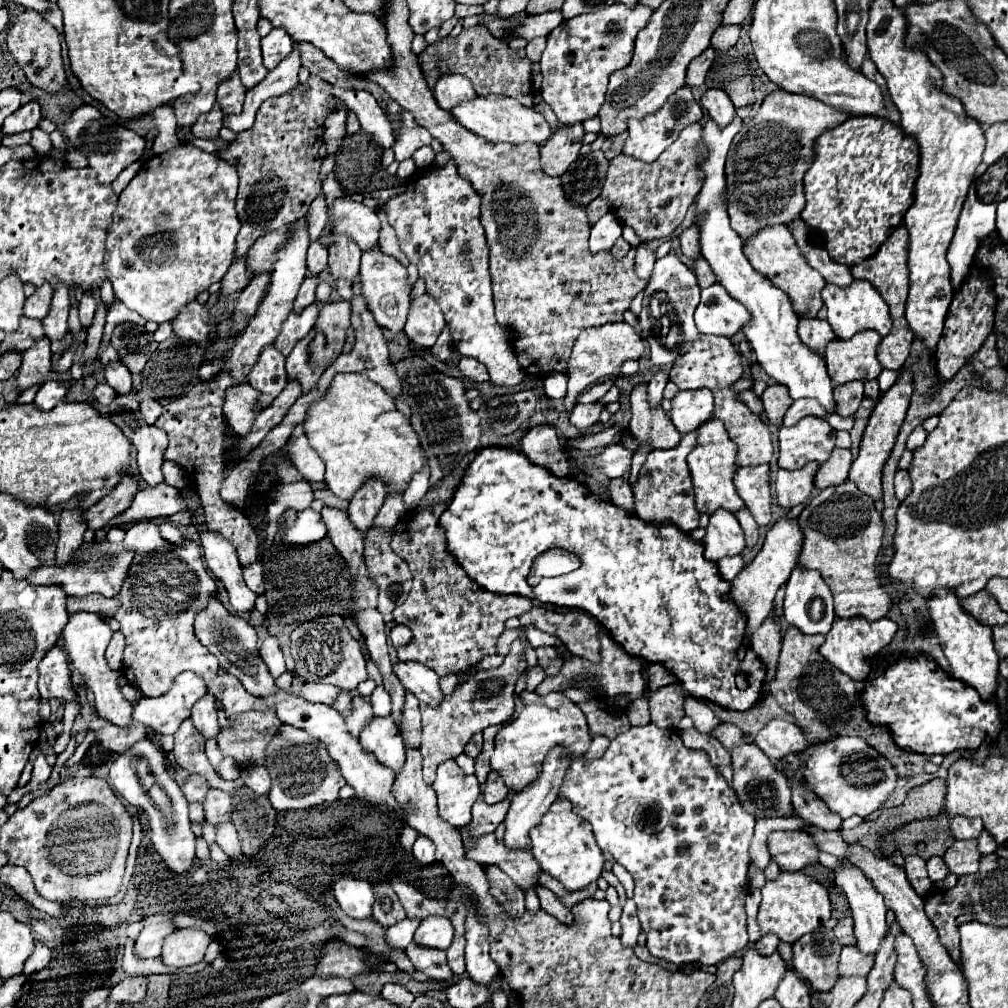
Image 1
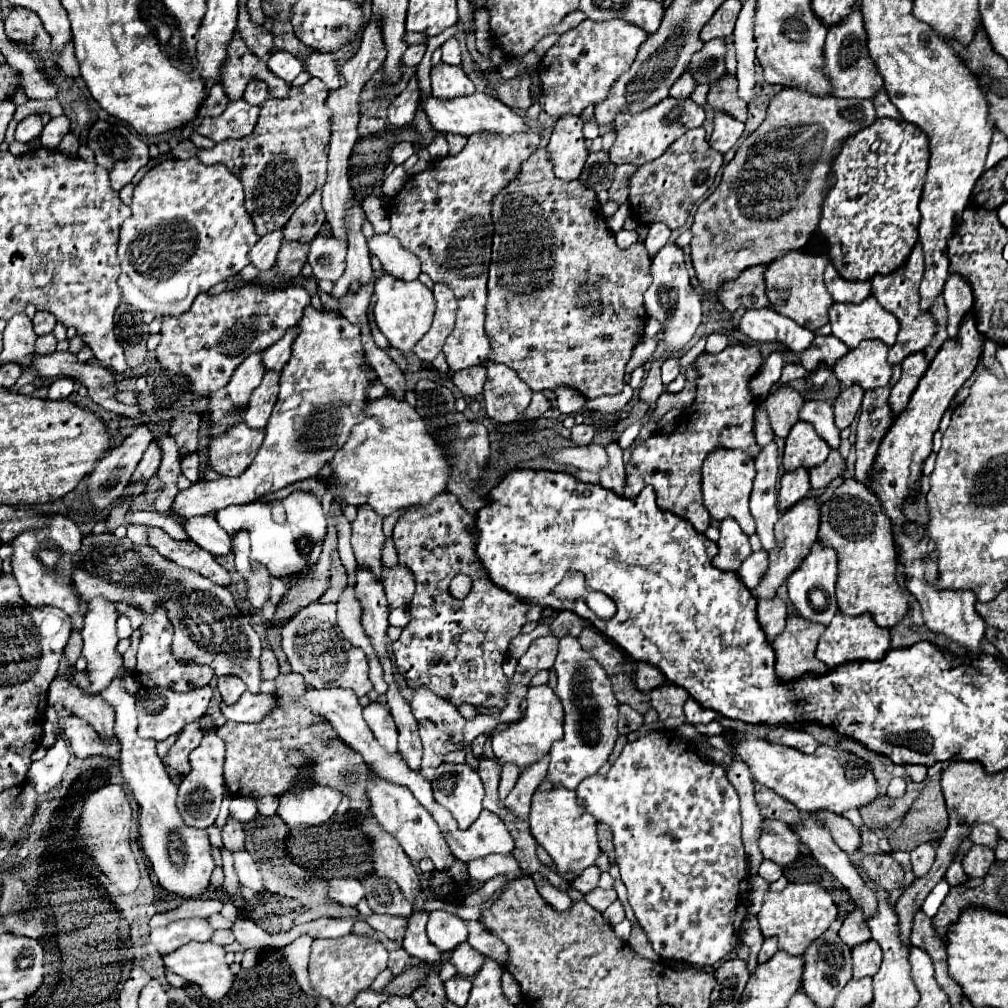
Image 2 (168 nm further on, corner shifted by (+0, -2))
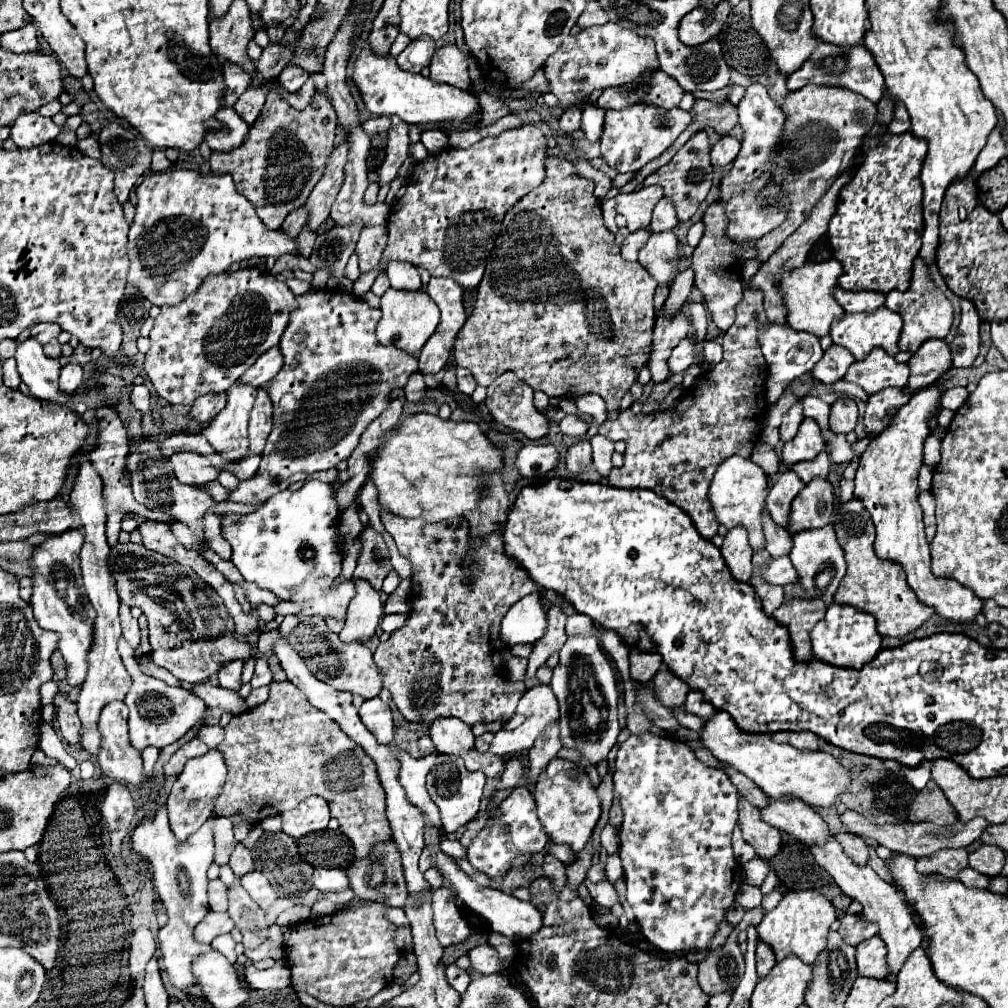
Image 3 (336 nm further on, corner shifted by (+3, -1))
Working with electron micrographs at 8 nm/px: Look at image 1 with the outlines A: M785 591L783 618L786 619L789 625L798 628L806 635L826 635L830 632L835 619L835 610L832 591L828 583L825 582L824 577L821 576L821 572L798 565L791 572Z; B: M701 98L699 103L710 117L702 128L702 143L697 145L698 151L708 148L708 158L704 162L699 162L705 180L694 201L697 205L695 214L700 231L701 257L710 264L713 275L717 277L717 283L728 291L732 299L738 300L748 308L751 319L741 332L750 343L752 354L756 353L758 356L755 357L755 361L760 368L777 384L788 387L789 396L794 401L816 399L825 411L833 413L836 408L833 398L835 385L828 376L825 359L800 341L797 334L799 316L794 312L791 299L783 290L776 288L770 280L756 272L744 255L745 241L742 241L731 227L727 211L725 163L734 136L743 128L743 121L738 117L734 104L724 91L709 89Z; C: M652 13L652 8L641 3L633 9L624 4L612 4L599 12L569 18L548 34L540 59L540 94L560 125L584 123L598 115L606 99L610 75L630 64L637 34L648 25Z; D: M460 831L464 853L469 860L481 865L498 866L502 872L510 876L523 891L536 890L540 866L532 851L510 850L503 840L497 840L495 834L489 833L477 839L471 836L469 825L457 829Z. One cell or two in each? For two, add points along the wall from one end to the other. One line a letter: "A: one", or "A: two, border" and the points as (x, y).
A: one
B: two, border (737, 115), (723, 128), (713, 119), (710, 119)
C: one
D: one

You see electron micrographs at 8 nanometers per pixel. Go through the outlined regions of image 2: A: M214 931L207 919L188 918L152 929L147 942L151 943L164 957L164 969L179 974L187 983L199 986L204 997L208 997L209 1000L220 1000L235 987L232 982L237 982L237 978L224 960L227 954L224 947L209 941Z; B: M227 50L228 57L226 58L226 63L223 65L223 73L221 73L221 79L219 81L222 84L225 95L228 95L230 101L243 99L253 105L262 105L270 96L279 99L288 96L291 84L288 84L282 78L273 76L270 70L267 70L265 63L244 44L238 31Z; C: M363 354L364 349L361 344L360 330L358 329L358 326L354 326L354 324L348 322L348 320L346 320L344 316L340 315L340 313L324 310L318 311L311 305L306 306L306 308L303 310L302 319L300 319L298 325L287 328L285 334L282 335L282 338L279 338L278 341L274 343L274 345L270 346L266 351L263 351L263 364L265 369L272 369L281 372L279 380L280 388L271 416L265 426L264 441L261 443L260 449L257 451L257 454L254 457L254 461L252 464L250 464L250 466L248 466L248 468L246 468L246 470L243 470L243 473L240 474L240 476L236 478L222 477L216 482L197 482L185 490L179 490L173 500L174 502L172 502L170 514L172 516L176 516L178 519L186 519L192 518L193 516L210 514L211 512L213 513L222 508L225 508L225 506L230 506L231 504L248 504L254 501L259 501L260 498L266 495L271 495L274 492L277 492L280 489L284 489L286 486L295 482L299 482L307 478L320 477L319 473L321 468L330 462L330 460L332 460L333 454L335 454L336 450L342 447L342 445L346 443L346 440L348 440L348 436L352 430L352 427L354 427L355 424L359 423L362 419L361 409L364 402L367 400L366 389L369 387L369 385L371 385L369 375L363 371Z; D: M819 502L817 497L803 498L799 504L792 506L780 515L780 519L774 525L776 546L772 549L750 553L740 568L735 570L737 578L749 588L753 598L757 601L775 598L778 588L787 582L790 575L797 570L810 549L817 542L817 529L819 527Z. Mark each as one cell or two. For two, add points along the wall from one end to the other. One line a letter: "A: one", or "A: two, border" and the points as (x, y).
A: two, border (208, 941), (188, 941), (164, 956)
B: two, border (270, 95), (267, 84), (261, 78), (254, 77), (246, 85), (242, 95), (243, 98)
C: two, border (298, 325), (300, 330), (291, 343), (290, 357), (281, 368), (281, 371)
D: two, border (767, 551), (766, 568), (751, 591)

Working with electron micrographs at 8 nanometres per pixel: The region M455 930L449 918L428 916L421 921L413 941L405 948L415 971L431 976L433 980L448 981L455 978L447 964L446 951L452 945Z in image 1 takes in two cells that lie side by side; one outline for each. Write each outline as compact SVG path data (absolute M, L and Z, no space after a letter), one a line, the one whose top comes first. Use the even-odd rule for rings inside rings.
M428 916L421 921L413 941L421 947L447 950L452 945L455 930L449 918L444 916Z
M412 941L406 946L405 953L415 967L415 971L431 976L435 981L448 981L455 978L455 974L447 964L445 950L421 947L420 944Z

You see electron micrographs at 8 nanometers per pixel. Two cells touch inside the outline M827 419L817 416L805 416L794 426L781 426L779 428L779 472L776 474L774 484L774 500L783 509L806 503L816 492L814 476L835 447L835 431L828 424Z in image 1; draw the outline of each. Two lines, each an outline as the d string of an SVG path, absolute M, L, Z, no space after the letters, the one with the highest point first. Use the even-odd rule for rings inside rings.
M805 416L794 426L779 428L780 469L799 470L808 462L823 464L835 447L835 431L827 419Z
M808 462L799 470L780 469L774 484L774 500L783 509L806 503L816 492L814 476L821 464Z

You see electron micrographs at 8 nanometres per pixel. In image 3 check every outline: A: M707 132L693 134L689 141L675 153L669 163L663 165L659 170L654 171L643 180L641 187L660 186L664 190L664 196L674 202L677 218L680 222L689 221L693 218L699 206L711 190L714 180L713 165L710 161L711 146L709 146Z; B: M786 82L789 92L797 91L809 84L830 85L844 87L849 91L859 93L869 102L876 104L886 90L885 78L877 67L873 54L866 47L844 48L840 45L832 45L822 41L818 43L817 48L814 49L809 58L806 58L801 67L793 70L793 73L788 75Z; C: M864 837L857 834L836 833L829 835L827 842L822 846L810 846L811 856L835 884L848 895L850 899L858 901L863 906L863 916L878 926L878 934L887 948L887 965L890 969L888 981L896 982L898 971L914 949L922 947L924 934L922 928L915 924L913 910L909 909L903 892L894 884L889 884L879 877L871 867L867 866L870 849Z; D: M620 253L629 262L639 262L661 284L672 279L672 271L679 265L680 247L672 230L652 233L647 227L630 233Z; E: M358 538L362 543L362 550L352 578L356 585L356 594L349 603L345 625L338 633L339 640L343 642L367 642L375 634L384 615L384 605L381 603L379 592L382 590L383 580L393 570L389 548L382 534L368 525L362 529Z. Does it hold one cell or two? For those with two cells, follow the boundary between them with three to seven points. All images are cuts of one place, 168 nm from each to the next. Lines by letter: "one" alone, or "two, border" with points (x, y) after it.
A: one
B: one
C: two, border (834, 835), (844, 852), (854, 862), (860, 866), (866, 866)
D: two, border (651, 232), (638, 250), (638, 261)
E: two, border (353, 578), (366, 580), (378, 592)

